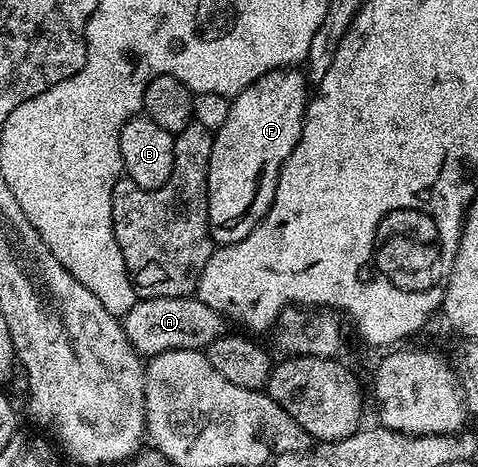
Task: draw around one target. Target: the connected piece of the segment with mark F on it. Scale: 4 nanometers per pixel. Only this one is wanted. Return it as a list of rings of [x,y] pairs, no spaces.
[[[279,69],[262,75],[230,99],[228,117],[224,125],[220,125],[220,129],[214,132],[212,157],[208,161],[208,225],[210,238],[215,244],[239,243],[248,237],[248,233],[252,233],[252,229],[256,229],[256,225],[268,213],[284,161],[302,139],[302,122],[308,102],[306,87],[308,79],[301,70]]]

